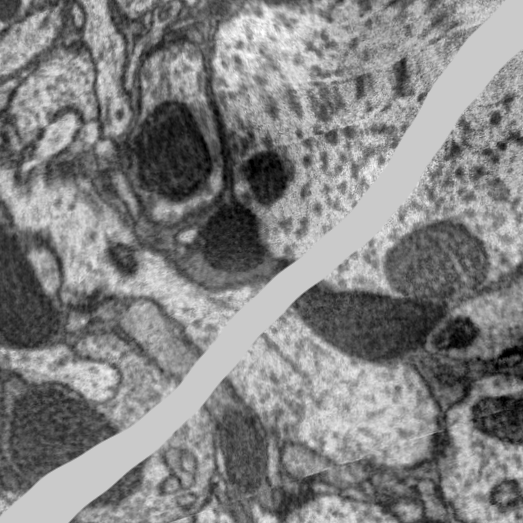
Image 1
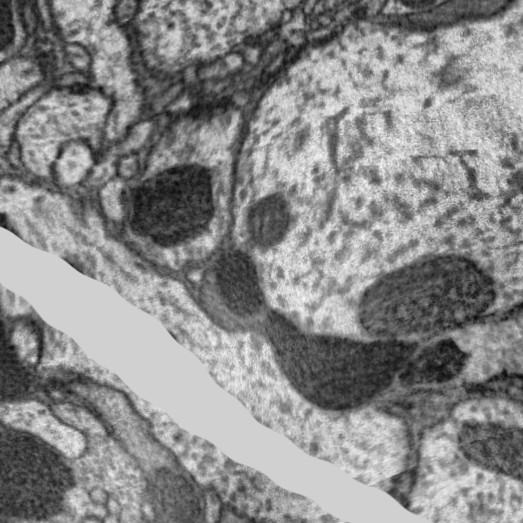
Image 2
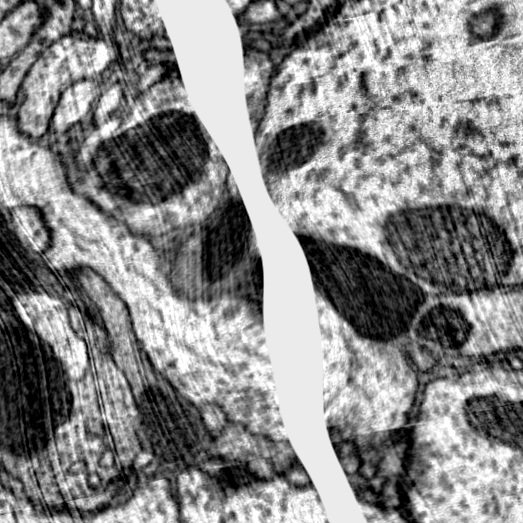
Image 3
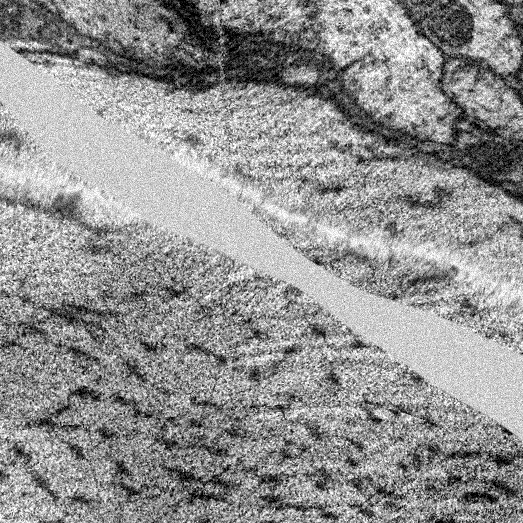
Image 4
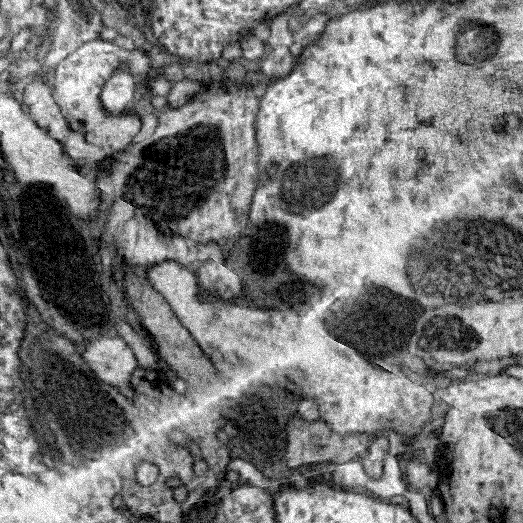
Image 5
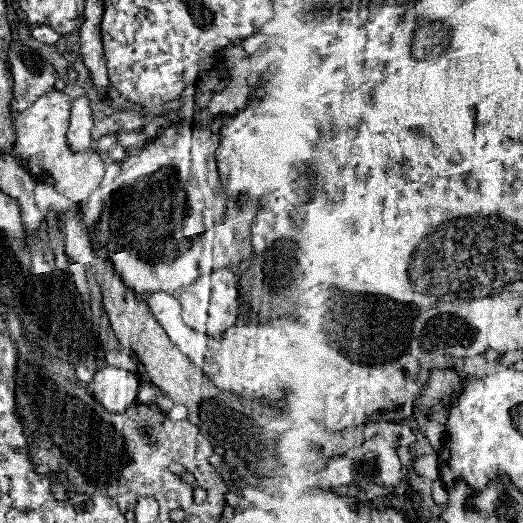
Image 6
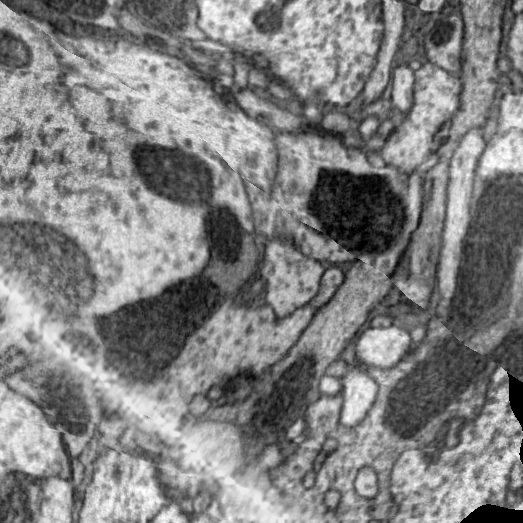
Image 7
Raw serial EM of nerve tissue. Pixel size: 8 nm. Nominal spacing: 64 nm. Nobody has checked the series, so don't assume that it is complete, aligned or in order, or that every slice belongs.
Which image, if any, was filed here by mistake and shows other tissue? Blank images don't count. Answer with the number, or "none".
4

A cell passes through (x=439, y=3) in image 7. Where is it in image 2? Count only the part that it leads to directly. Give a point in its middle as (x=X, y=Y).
(x=79, y=58)

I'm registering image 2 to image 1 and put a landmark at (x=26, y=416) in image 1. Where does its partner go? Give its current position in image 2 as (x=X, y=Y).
(x=0, y=458)

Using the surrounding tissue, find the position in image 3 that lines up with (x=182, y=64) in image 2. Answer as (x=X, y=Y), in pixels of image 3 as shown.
(x=149, y=26)

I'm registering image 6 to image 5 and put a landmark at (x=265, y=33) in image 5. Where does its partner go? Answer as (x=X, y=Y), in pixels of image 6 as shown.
(x=217, y=66)

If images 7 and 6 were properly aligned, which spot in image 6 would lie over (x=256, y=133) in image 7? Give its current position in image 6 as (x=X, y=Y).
(x=235, y=134)

